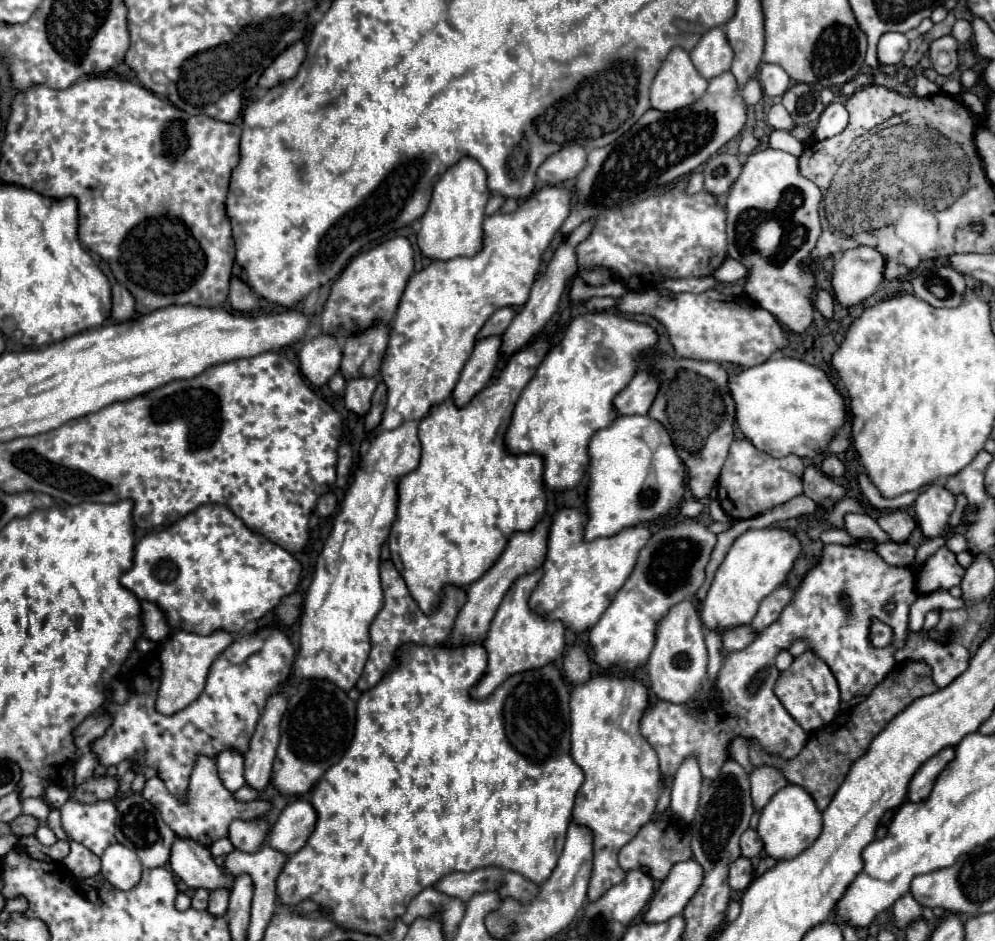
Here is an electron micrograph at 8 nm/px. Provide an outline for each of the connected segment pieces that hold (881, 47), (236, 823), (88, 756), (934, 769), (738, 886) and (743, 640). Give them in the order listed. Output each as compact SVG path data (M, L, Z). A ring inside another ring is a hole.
M885 32L879 38L879 44L877 44L879 62L883 66L899 64L903 60L903 54L907 52L907 48L909 48L909 40L907 40L905 34L901 34L901 32Z
M233 820L229 826L229 838L241 852L257 852L263 846L267 824L263 820Z
M85 750L83 754L81 754L81 758L79 758L79 762L75 764L75 786L79 786L79 784L83 784L83 782L87 782L91 776L93 776L93 772L95 772L95 768L97 768L97 756L91 752L91 750Z
M945 748L943 752L939 752L937 756L933 756L931 760L927 760L911 778L909 788L907 788L907 798L909 802L923 802L927 800L927 796L933 790L933 784L937 780L937 776L943 772L943 768L953 760L955 750L953 748Z
M745 856L737 858L733 864L731 864L731 870L729 870L729 886L737 892L743 892L751 880L755 878L753 874L753 862Z
M737 626L737 628L729 628L729 630L721 632L721 640L723 640L721 654L727 656L731 652L737 652L737 650L743 650L745 646L749 646L755 640L755 636L749 626Z

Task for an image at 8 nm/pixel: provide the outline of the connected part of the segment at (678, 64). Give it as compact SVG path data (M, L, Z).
M673 48L651 84L651 106L673 112L693 104L707 90L707 80L693 66L689 52Z

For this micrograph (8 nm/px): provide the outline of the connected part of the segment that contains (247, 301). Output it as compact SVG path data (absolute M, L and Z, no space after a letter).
M231 278L229 302L231 302L233 310L249 312L249 310L253 310L257 306L257 296L253 294L253 290L241 278Z

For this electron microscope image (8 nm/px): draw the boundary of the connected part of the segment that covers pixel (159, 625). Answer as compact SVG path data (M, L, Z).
M141 602L141 624L143 624L143 638L147 640L161 642L167 640L171 634L171 628L163 612L151 602Z

